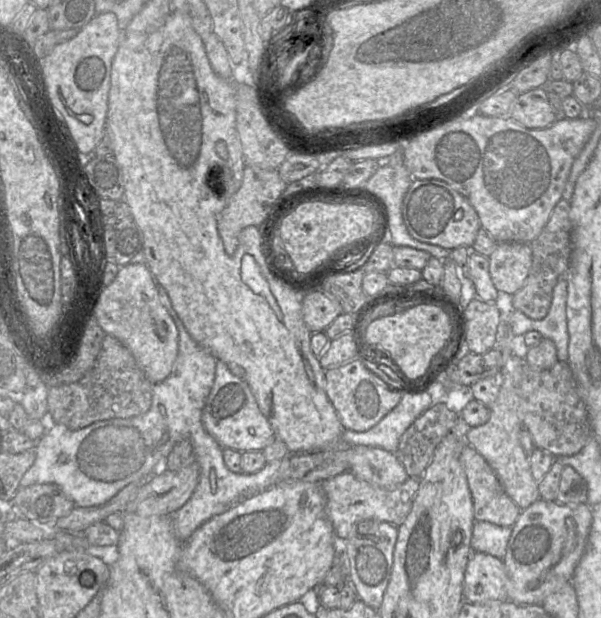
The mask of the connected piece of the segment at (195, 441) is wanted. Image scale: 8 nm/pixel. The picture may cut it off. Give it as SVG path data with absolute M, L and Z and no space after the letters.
M158 285L158 293L178 330L178 355L170 375L153 385L150 409L136 417L98 421L79 430L71 430L56 423L38 440L34 450L35 462L22 477L20 487L55 484L75 507L100 506L128 484L147 475L155 475L164 468L175 444L189 440L195 461L200 467L199 480L188 501L171 515L174 535L184 543L210 518L275 485L282 460L266 462L262 469L252 474L234 473L226 467L223 448L206 432L201 422L202 409L214 383L217 359L187 332L162 285Z

